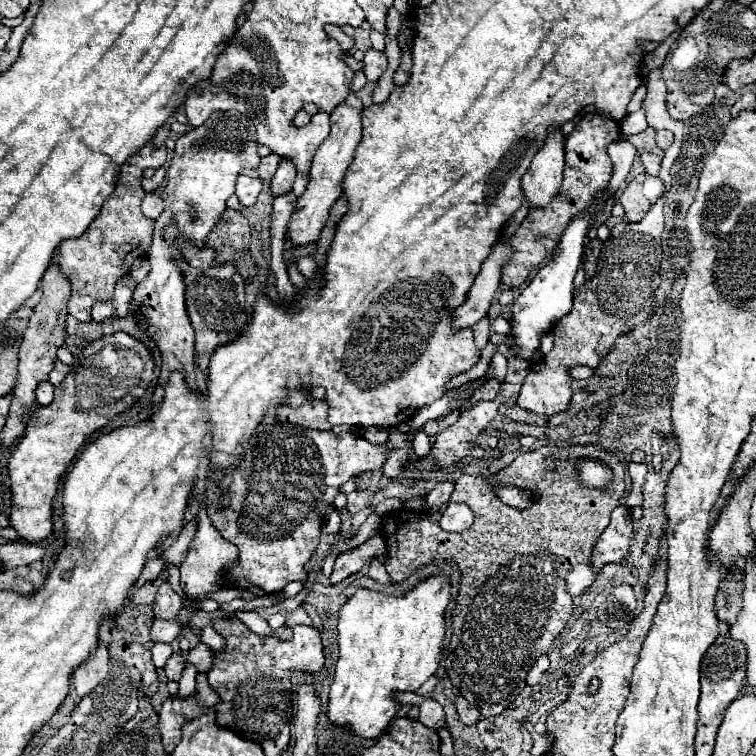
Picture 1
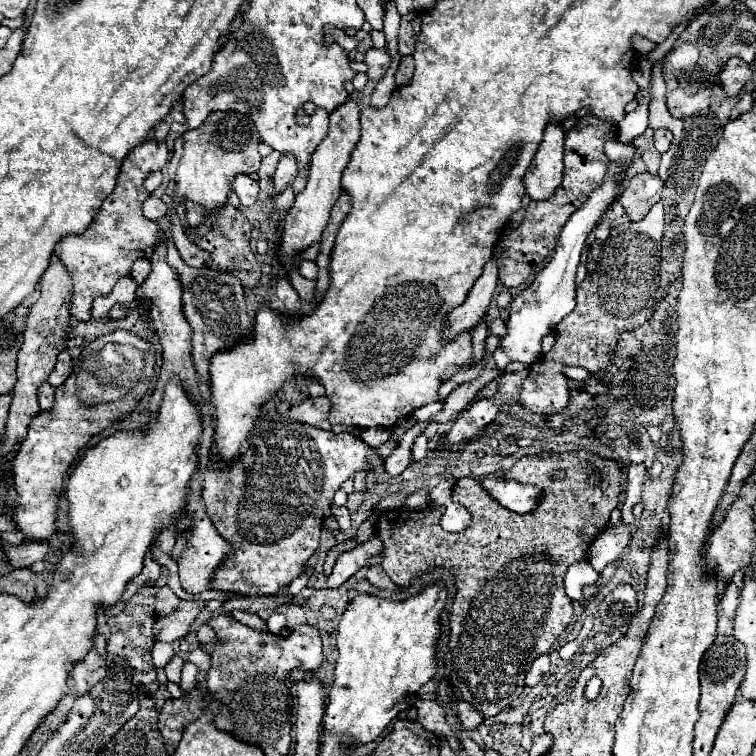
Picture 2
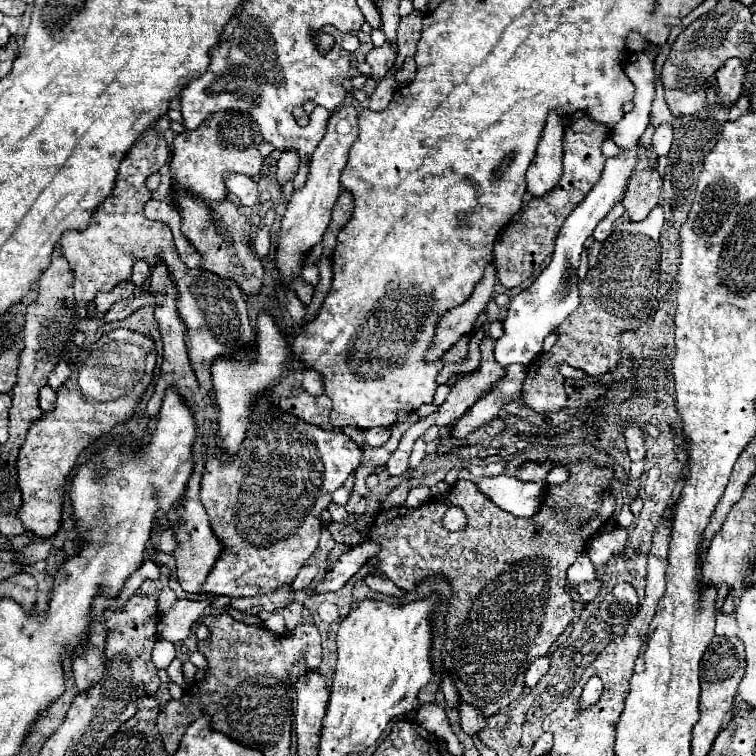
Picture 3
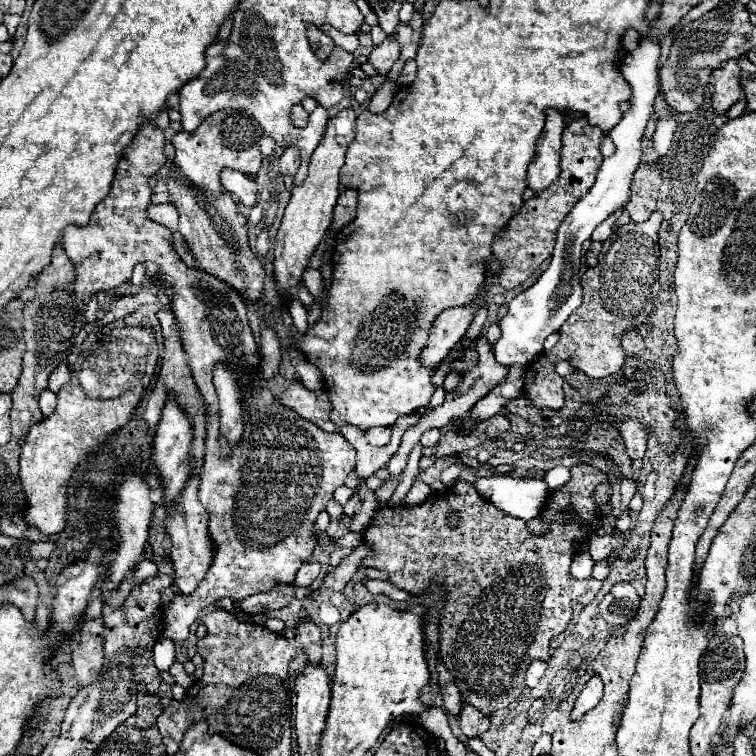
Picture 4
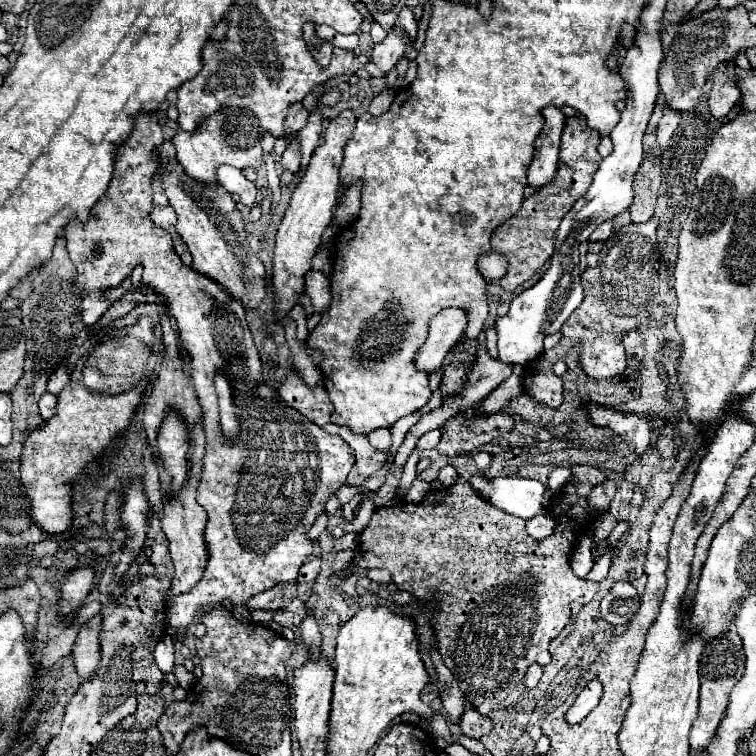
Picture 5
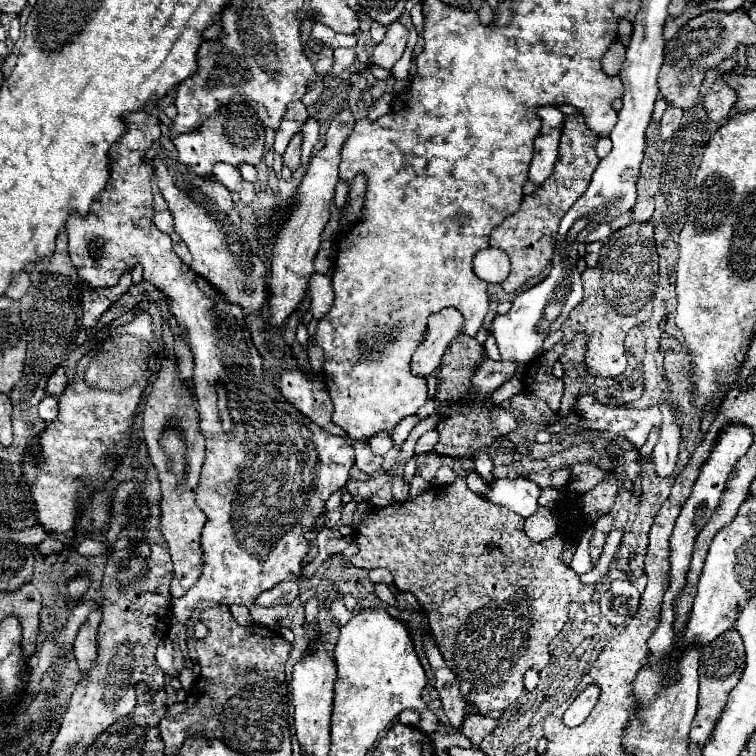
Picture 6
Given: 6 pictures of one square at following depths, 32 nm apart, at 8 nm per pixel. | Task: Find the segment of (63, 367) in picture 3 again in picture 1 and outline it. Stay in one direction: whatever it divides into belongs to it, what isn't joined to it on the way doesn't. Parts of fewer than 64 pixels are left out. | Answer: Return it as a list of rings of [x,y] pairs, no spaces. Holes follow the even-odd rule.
[[[56,360],[56,366],[54,366],[54,370],[50,372],[50,382],[54,384],[54,386],[58,386],[58,384],[62,384],[62,380],[66,378],[66,374],[70,372],[70,366],[66,366],[64,362],[60,362],[60,360]]]

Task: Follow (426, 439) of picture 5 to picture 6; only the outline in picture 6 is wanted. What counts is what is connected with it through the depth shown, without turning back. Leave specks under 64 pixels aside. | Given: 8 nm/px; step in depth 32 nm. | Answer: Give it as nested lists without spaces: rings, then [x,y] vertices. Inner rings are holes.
[[[430,430],[426,432],[418,442],[416,442],[416,454],[424,454],[424,452],[430,452],[432,450],[432,444],[438,440],[438,432],[436,430]]]

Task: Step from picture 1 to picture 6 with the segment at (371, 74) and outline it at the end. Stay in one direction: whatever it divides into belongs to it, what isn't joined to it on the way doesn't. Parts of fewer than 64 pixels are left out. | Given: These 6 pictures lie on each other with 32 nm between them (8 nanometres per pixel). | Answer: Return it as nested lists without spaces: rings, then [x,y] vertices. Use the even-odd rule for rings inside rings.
[[[396,20],[396,24],[388,26],[388,32],[380,44],[376,44],[372,52],[372,60],[376,66],[382,66],[390,70],[394,62],[402,56],[404,48],[408,44],[408,28],[402,20]]]

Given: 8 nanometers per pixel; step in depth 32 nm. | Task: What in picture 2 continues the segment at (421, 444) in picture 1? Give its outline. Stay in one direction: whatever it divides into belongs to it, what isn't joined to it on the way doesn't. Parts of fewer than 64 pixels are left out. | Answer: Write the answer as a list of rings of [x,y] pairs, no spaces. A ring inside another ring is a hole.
[[[420,434],[414,442],[414,448],[412,448],[412,462],[420,462],[424,460],[428,454],[428,448],[426,448],[426,436]]]

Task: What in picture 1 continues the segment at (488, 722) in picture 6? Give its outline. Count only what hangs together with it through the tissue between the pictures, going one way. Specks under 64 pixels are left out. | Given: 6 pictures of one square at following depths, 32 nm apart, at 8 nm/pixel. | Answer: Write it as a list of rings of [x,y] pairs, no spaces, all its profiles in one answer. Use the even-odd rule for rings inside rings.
[[[458,696],[454,704],[456,704],[456,710],[458,710],[460,722],[462,722],[464,726],[474,726],[476,722],[480,722],[480,712],[478,712],[470,702],[466,702],[462,696]]]

